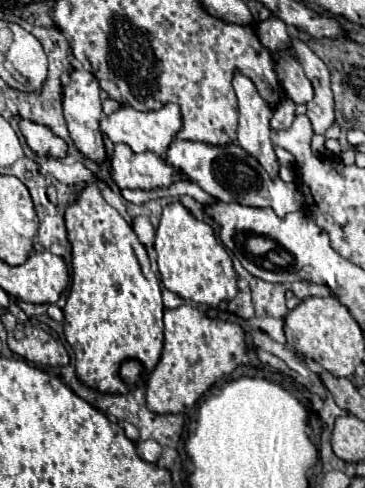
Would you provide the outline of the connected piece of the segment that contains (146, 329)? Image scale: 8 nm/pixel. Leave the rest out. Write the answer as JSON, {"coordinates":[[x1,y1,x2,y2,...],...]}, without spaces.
{"coordinates":[[87,183,81,193,79,193,79,199,75,199,73,203,67,205,67,211,65,211,65,227,67,227,67,239,71,243,71,291,69,291,69,297,67,297,67,303,63,307,63,315,65,315,65,323,63,323,63,331,65,331,65,339,67,343,73,347,75,351,75,361,77,361,77,377,85,383,85,385,93,385,95,389,101,389,103,393,127,393,127,387,123,383,123,379,119,377,119,367,123,361,127,359,137,359,143,367,145,367,145,375,149,375,153,371,153,367,157,365,159,357,161,357,161,351,163,351,163,301,161,285,159,285,159,279,157,275,151,271,151,263,149,263,149,257,147,257,147,251,145,247,139,243,133,227,123,219,123,215,113,209,101,195,101,189,95,185,95,183]]}

